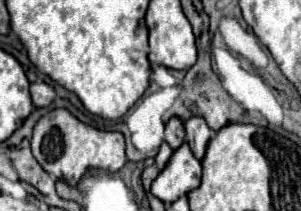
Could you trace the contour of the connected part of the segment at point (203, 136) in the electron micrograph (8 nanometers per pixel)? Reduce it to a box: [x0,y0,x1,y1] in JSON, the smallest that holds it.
[184,116,214,160]

